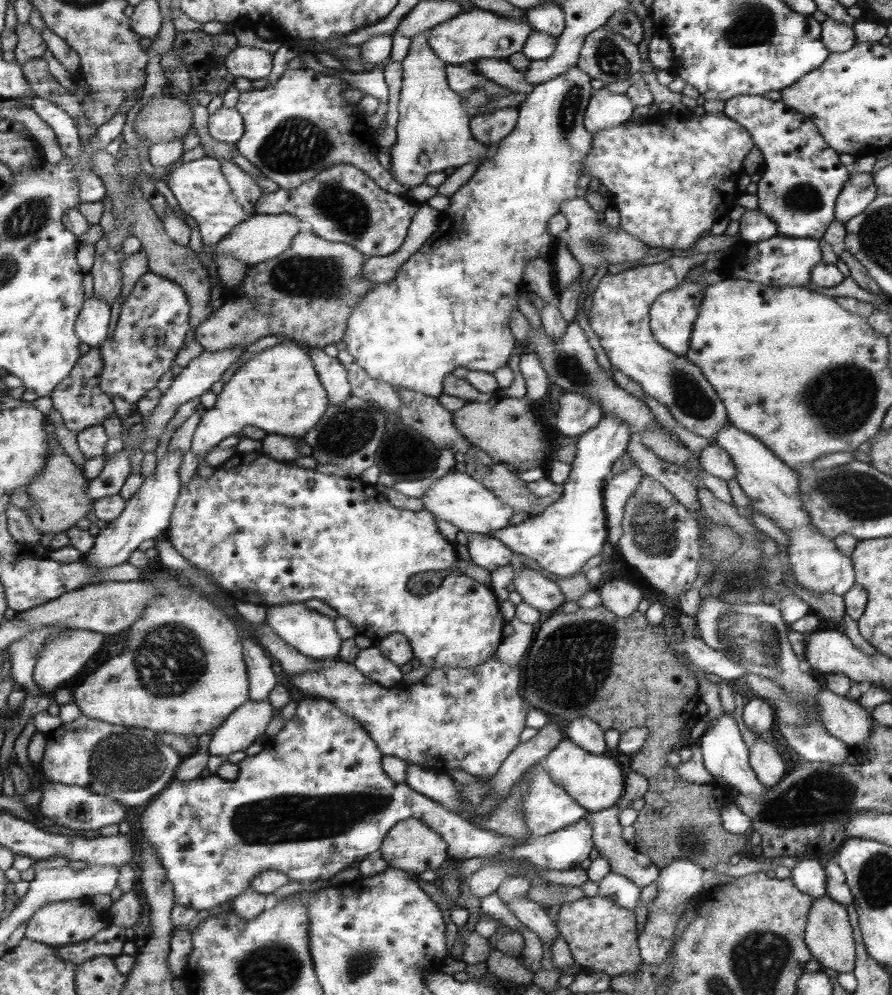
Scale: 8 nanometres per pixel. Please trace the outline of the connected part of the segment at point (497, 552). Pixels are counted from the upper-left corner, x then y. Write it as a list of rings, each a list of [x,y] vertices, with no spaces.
[[[465,533],[465,535],[468,540],[465,547],[468,551],[466,558],[473,564],[483,567],[490,573],[511,562],[513,554],[501,540],[475,533]]]

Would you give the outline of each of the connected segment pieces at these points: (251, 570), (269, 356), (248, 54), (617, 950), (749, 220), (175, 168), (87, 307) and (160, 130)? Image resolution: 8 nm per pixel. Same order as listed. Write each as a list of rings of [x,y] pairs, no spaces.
[[[260,451],[250,453],[235,452],[219,466],[214,467],[214,473],[204,481],[194,475],[178,492],[178,500],[170,514],[169,526],[165,533],[169,535],[172,549],[193,566],[210,574],[213,580],[221,586],[229,596],[241,602],[251,602],[264,607],[279,606],[291,603],[303,603],[310,598],[325,602],[335,610],[338,616],[343,616],[356,630],[359,636],[369,638],[374,644],[388,634],[399,633],[406,636],[413,655],[423,666],[435,668],[473,668],[484,664],[494,656],[501,642],[501,626],[503,618],[499,614],[499,604],[489,587],[479,584],[479,581],[465,576],[456,569],[455,552],[451,544],[439,534],[434,516],[426,510],[402,510],[393,507],[385,495],[375,490],[373,482],[355,478],[353,480],[338,475],[327,475],[314,472],[311,469],[296,467],[291,461],[277,461]]]
[[[287,338],[239,365],[216,397],[215,404],[200,416],[189,445],[189,451],[201,458],[220,440],[241,432],[246,426],[259,428],[268,435],[302,438],[329,407],[326,389],[318,379],[310,356]]]
[[[236,45],[227,53],[224,66],[234,78],[243,77],[250,81],[266,78],[272,68],[272,54],[264,49]]]
[[[580,900],[563,903],[554,920],[558,936],[567,943],[576,964],[585,972],[603,973],[609,977],[634,974],[642,965],[636,939],[633,910],[619,908],[609,900]]]
[[[745,209],[738,220],[739,241],[758,243],[778,234],[777,225],[761,211]]]
[[[203,157],[191,162],[178,162],[167,166],[162,172],[155,168],[155,172],[163,178],[180,209],[195,220],[201,242],[208,247],[214,247],[218,240],[227,236],[233,226],[250,217],[235,200],[234,193],[222,173],[221,163],[216,158]]]
[[[94,295],[87,299],[76,324],[76,332],[82,343],[90,348],[100,348],[109,339],[111,316],[111,305],[103,301],[103,298]]]
[[[154,95],[136,114],[134,132],[150,143],[179,140],[191,128],[193,109],[169,95]]]

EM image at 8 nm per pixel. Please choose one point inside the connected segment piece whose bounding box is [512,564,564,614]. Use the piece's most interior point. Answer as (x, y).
(537, 592)

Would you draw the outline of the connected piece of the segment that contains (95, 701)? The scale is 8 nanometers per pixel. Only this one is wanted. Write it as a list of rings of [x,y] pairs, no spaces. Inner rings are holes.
[[[163,569],[163,573],[165,574],[161,579],[155,575],[144,577],[143,581],[149,583],[158,594],[148,602],[148,606],[142,610],[142,613],[135,619],[135,624],[131,626],[131,631],[127,638],[127,644],[129,644],[129,646],[125,648],[125,652],[121,652],[121,654],[111,658],[107,664],[103,664],[103,666],[100,666],[94,673],[87,676],[82,684],[74,688],[74,692],[69,691],[65,686],[57,688],[53,694],[60,707],[75,700],[81,707],[82,714],[91,717],[93,720],[103,720],[107,721],[109,724],[116,724],[119,726],[151,729],[151,732],[154,732],[163,738],[166,734],[191,735],[194,737],[208,733],[209,731],[213,732],[217,727],[221,726],[227,718],[227,715],[230,715],[231,712],[237,710],[241,704],[247,702],[248,678],[243,660],[242,642],[238,635],[238,628],[221,608],[217,608],[207,602],[204,597],[201,597],[199,594],[192,591],[191,587],[184,584],[174,573],[169,572],[167,569]]]

